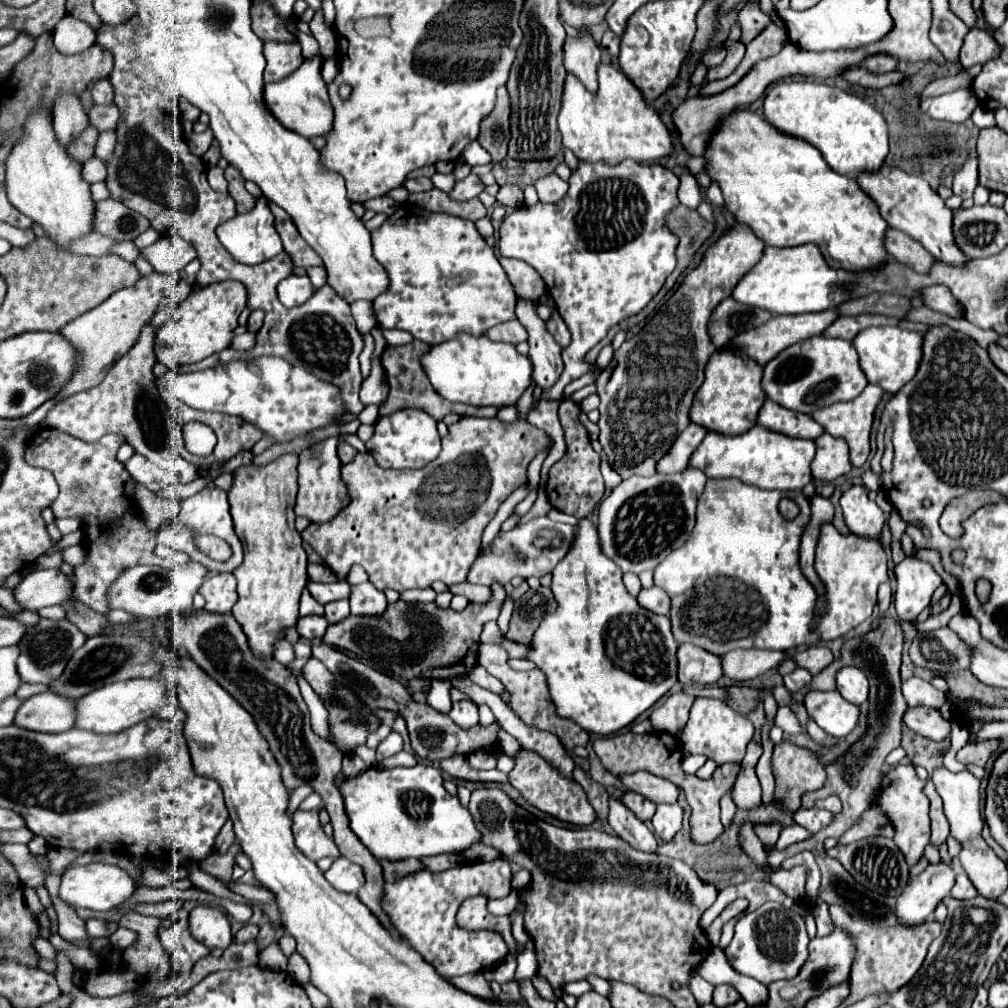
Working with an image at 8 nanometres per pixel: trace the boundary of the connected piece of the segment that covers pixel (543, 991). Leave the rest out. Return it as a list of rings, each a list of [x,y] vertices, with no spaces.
[[[534,975],[534,979],[532,979],[532,983],[534,983],[534,987],[536,987],[536,991],[538,991],[538,993],[540,993],[540,995],[542,995],[544,999],[548,999],[548,1001],[554,1001],[554,1003],[558,1001],[559,998],[556,997],[556,995],[554,995],[554,991],[552,991],[552,987],[548,985],[548,981],[542,981],[540,977],[536,977],[536,975]]]

